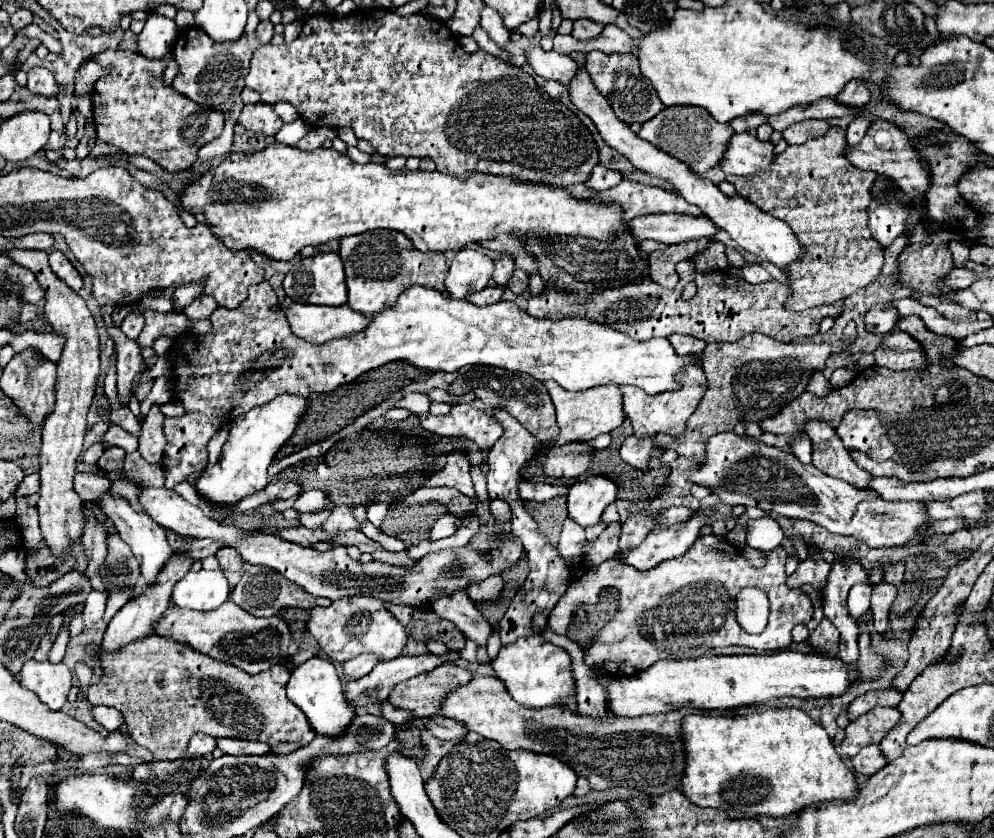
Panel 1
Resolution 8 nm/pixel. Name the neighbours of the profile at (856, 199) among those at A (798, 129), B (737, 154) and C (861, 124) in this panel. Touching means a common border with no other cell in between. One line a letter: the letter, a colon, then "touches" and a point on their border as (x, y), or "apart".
A: touches (810, 138)
B: touches (753, 172)
C: touches (845, 137)

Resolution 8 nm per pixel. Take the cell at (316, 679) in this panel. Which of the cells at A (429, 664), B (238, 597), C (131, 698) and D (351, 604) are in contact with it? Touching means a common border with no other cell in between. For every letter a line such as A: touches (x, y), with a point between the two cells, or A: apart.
A: touches (348, 699)
B: apart
C: touches (297, 706)
D: touches (328, 659)

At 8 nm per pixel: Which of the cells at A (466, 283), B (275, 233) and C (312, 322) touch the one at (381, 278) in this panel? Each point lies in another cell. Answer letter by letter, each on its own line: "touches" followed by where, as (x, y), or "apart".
A: touches (444, 280)
B: touches (394, 231)
C: touches (357, 310)

